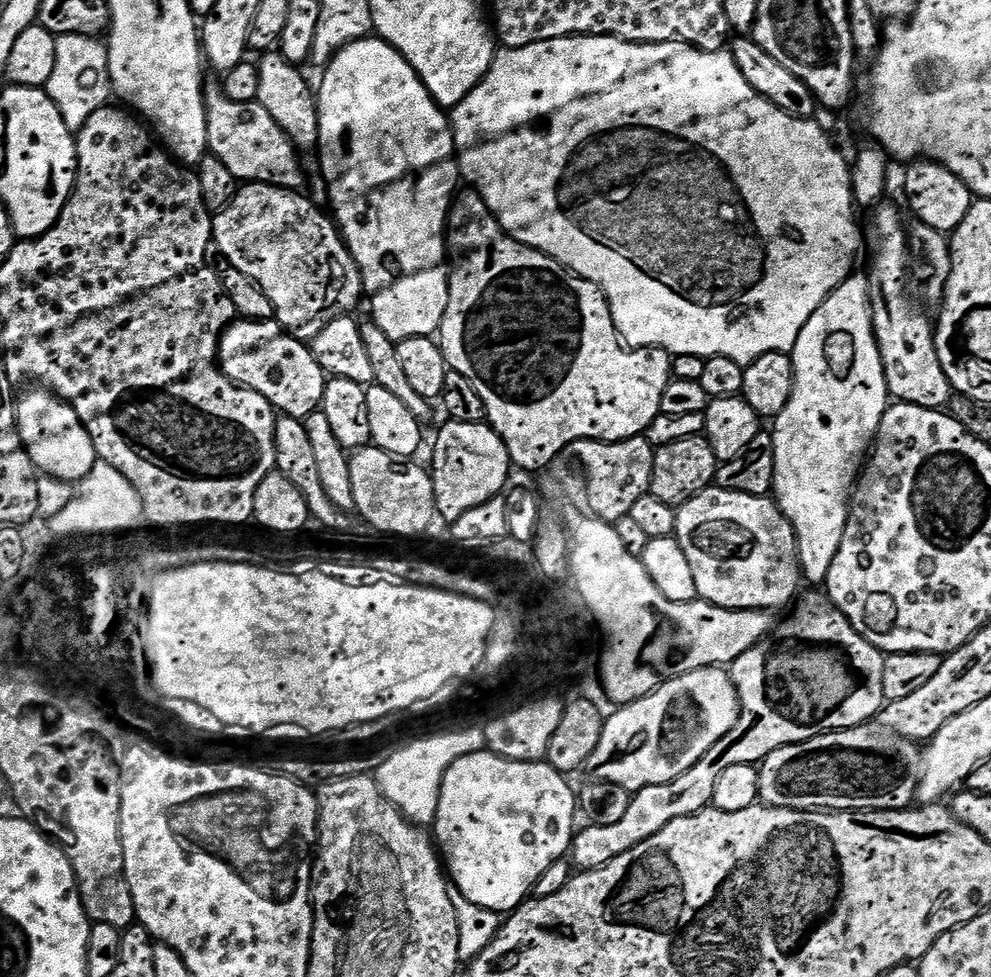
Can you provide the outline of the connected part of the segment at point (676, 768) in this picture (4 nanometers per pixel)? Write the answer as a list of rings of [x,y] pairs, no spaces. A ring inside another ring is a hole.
[[[723,667],[699,668],[681,676],[673,676],[664,681],[652,691],[649,696],[633,704],[625,704],[615,709],[613,716],[609,715],[604,722],[602,742],[598,742],[598,750],[594,750],[592,760],[620,760],[629,752],[632,755],[632,784],[633,789],[639,790],[646,786],[658,786],[662,782],[670,782],[690,766],[694,766],[730,730],[736,725],[740,716],[740,696],[731,675]]]

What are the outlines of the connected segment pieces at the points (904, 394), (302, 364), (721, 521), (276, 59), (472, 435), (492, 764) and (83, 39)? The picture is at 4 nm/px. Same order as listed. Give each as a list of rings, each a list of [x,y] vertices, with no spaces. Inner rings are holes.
[[[884,202],[875,209],[876,212],[876,253],[872,256],[872,272],[870,271],[870,287],[872,293],[872,325],[874,326],[874,334],[876,335],[876,341],[878,342],[878,350],[882,354],[882,366],[884,367],[884,373],[886,374],[886,386],[888,387],[889,397],[893,401],[901,404],[913,404],[914,406],[922,406],[923,408],[935,408],[937,410],[945,407],[944,403],[947,402],[951,396],[954,396],[954,389],[949,384],[946,374],[942,370],[942,362],[938,362],[938,350],[936,349],[936,338],[934,335],[933,321],[924,314],[923,310],[912,301],[912,296],[908,293],[908,252],[910,253],[910,236],[906,231],[906,224],[904,228],[904,220],[900,217],[900,212],[894,205]]]
[[[237,319],[218,340],[218,367],[228,379],[249,388],[272,403],[277,413],[303,421],[324,402],[326,373],[314,358],[311,347],[276,323],[275,319]]]
[[[715,486],[704,488],[694,498],[676,508],[674,539],[682,546],[682,554],[686,554],[690,570],[694,570],[697,597],[707,604],[742,610],[777,610],[776,608],[784,607],[787,609],[801,591],[802,573],[796,531],[771,495],[742,494]]]
[[[269,50],[259,57],[258,94],[256,100],[282,126],[286,138],[296,147],[297,153],[303,154],[302,164],[305,169],[315,169],[318,164],[317,148],[320,142],[320,105],[317,93],[308,85],[297,65],[287,61],[279,51]]]
[[[451,419],[446,422],[436,436],[430,471],[437,515],[442,520],[444,518],[445,523],[451,524],[467,510],[501,495],[513,462],[504,440],[490,424],[480,420]]]
[[[487,750],[466,754],[466,758],[458,758],[458,762],[454,762],[454,766],[450,766],[450,770],[446,770],[444,781],[440,787],[438,810],[436,811],[436,819],[434,821],[434,829],[436,828],[434,840],[442,853],[442,860],[446,865],[447,875],[450,877],[451,883],[459,895],[461,892],[470,903],[477,904],[477,909],[501,914],[515,912],[525,900],[529,899],[530,893],[536,887],[538,878],[542,878],[542,874],[546,874],[546,870],[550,870],[550,866],[554,866],[554,862],[565,859],[572,847],[574,829],[577,827],[578,796],[575,791],[572,793],[568,780],[569,777],[557,770],[553,764],[538,760],[507,760],[506,757],[497,756],[496,753]]]
[[[57,36],[54,74],[50,74],[46,91],[58,106],[68,129],[73,134],[79,133],[90,114],[105,107],[114,96],[107,47],[95,36]]]

